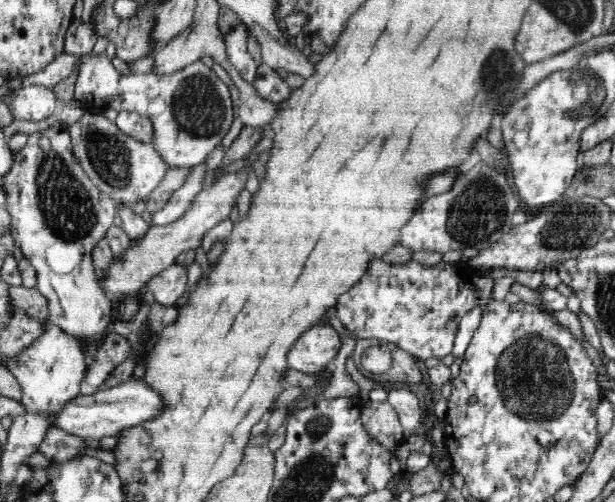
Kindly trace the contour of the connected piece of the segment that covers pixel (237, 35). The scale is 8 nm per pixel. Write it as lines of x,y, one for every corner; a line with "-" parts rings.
243,23
237,24
224,37
229,61
235,66
235,69
237,69
246,82
253,83
258,66
247,50
248,27

